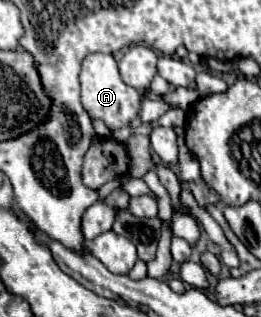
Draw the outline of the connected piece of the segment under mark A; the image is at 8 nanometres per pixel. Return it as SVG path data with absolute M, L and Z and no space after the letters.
M102 52L88 54L82 60L80 84L82 84L82 106L86 108L86 112L92 118L100 118L110 130L118 130L118 128L130 124L138 116L138 112L140 112L140 92L122 82L114 56L102 54Z

